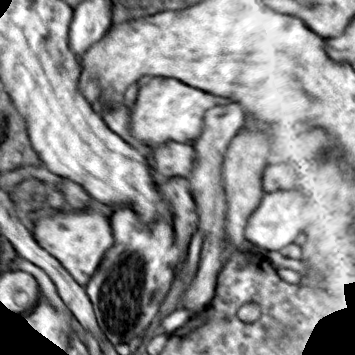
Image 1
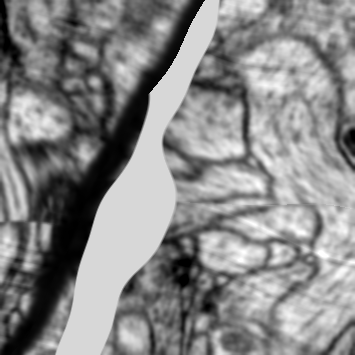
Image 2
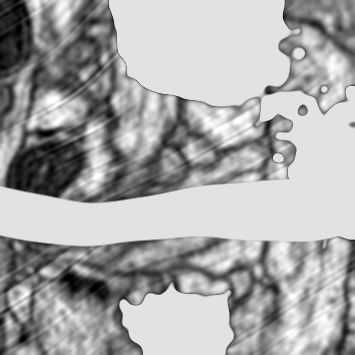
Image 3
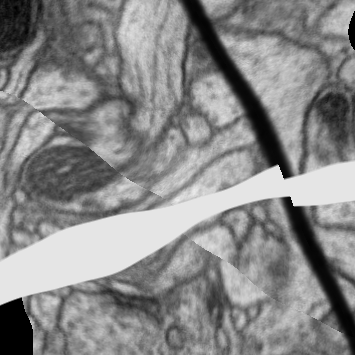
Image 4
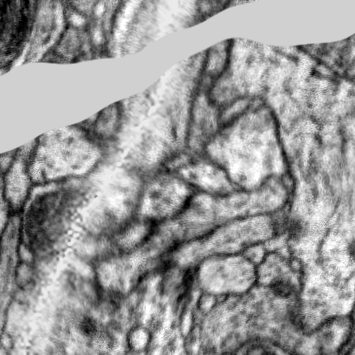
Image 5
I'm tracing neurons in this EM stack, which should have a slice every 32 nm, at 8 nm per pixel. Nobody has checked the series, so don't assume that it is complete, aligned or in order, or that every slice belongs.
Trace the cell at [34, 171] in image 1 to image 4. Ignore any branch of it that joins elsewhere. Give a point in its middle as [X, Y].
[109, 40]

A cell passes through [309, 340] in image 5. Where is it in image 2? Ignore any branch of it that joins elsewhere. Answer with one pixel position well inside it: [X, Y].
[245, 298]

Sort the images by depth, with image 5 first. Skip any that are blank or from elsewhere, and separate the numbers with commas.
5, 1, 4, 3, 2

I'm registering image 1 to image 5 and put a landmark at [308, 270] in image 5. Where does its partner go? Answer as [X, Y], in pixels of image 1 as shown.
[324, 116]

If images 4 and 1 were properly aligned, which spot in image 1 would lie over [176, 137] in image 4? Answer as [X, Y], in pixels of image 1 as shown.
[178, 188]

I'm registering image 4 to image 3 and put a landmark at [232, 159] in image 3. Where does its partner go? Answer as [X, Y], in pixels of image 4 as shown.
[224, 137]

